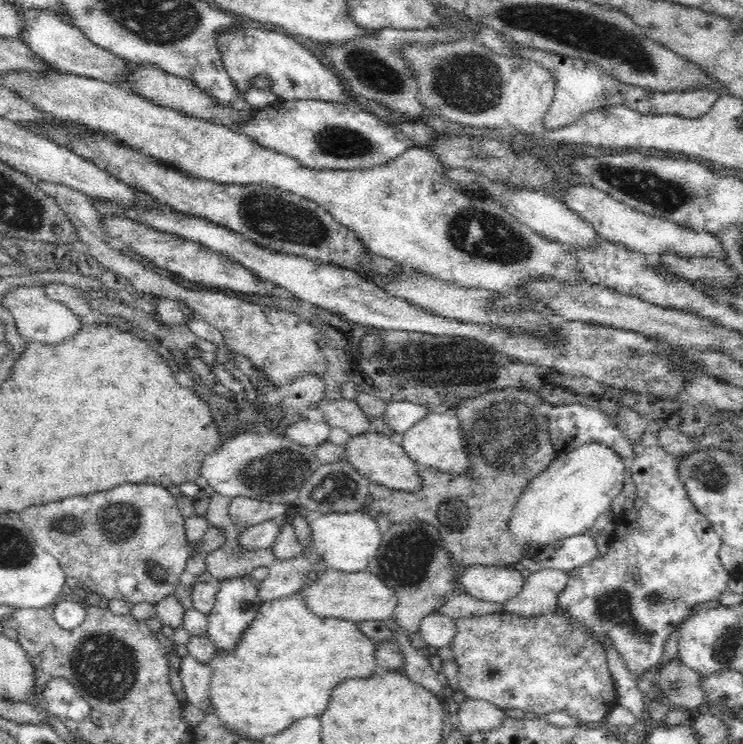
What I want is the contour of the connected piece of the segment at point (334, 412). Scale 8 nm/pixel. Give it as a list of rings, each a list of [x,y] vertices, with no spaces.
[[[322,399],[318,408],[323,412],[325,421],[334,428],[341,428],[351,436],[374,431],[371,416],[347,399]]]

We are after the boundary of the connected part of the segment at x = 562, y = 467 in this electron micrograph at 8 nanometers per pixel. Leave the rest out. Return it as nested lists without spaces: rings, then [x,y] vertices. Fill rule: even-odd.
[[[588,443],[575,451],[562,453],[535,476],[513,505],[508,531],[520,547],[536,549],[563,538],[588,533],[601,514],[610,512],[610,504],[624,486],[620,456],[600,443]]]

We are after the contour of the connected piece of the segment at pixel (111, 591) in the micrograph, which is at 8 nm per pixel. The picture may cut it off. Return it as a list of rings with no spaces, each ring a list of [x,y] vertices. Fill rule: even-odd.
[[[122,484],[90,496],[70,496],[42,506],[30,506],[20,512],[20,518],[32,531],[36,542],[56,557],[66,576],[76,578],[80,585],[93,588],[94,592],[108,598],[125,600],[133,605],[141,602],[156,604],[174,594],[180,584],[180,574],[187,568],[190,548],[185,535],[185,520],[176,505],[175,496],[162,486]]]

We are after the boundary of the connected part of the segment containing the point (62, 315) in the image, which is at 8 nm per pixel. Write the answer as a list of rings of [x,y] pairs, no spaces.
[[[44,284],[14,286],[1,300],[13,316],[20,336],[29,341],[59,344],[69,340],[83,326],[82,321],[64,303],[52,300],[47,295]]]

